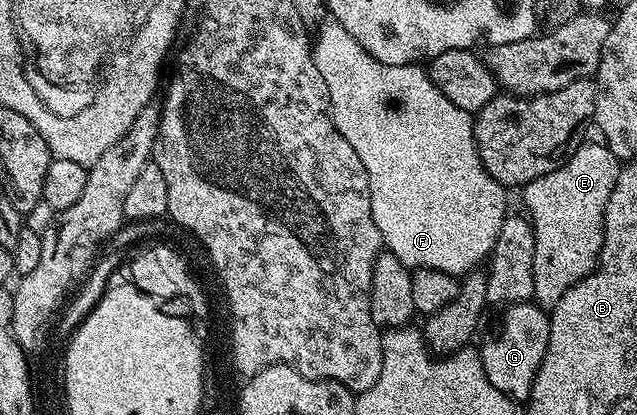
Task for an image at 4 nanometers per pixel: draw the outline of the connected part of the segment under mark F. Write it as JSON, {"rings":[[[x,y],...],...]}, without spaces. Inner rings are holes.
{"rings":[[[327,19],[327,22],[320,27],[319,34],[316,36],[314,34],[313,56],[317,63],[317,71],[321,71],[321,79],[325,79],[325,87],[329,87],[331,117],[335,121],[335,129],[341,131],[341,135],[349,143],[349,147],[353,147],[353,151],[357,151],[361,163],[365,163],[365,171],[369,175],[373,219],[377,231],[383,236],[386,252],[393,254],[403,266],[411,271],[432,269],[448,273],[449,276],[459,279],[478,270],[491,256],[498,229],[509,214],[509,208],[507,208],[508,190],[489,176],[479,158],[479,148],[475,146],[475,123],[472,114],[461,111],[461,107],[457,107],[457,103],[449,103],[449,99],[445,99],[445,95],[441,95],[441,91],[437,91],[437,87],[432,83],[431,77],[428,76],[426,68],[422,64],[390,65],[373,59],[373,55],[369,55],[365,51],[365,47],[361,47],[361,43],[357,43],[357,39],[353,39],[353,35],[349,35],[349,31],[345,31],[345,27],[341,27],[341,23],[337,23],[334,19]]]}

